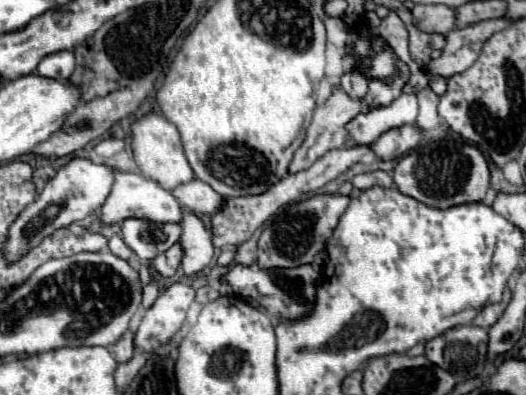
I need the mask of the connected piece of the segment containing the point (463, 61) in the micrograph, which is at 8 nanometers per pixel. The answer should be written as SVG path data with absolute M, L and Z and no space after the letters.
M505 18L483 20L479 24L451 30L447 34L447 44L443 48L441 58L429 62L429 74L451 78L463 70L467 70L479 56L485 40L501 30L501 24L509 24Z

